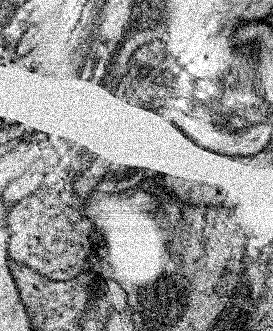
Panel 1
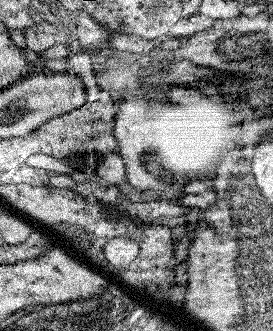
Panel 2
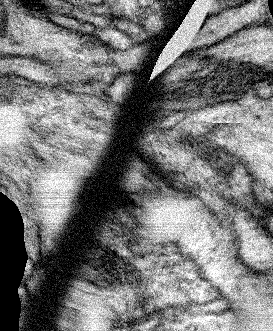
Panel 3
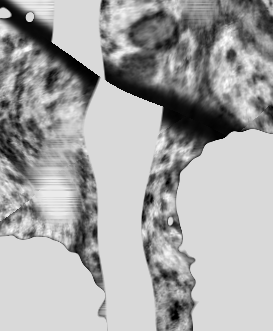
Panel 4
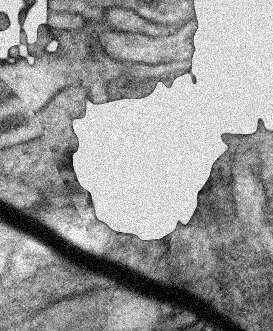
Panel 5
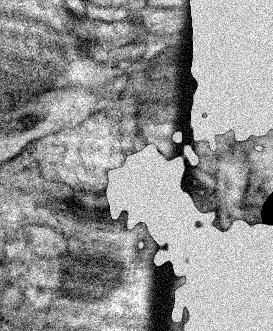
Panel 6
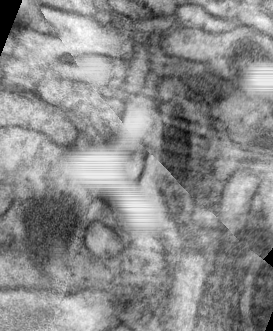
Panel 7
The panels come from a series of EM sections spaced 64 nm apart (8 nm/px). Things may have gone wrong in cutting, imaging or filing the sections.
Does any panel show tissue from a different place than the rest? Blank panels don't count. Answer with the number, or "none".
4

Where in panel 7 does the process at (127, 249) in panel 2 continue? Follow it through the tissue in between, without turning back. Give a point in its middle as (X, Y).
(101, 241)

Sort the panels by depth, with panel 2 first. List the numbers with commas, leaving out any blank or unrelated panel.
2, 7, 5, 6, 1, 3

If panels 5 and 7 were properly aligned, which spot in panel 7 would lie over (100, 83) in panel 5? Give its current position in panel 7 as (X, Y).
(142, 69)

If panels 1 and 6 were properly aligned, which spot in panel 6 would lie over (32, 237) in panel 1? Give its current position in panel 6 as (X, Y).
(63, 146)

